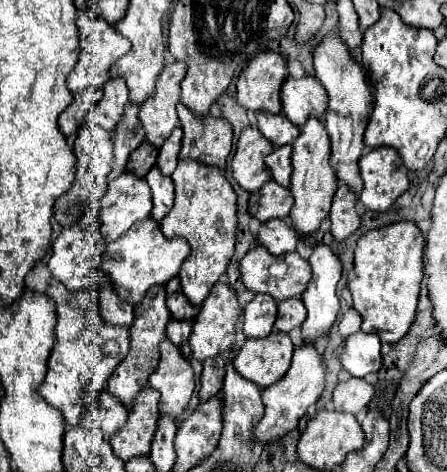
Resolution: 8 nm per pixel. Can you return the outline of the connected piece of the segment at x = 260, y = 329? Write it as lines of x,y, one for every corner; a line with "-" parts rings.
256,295
244,307
242,333
248,339
268,337
270,331
274,329
274,321
276,321
276,301
268,295

